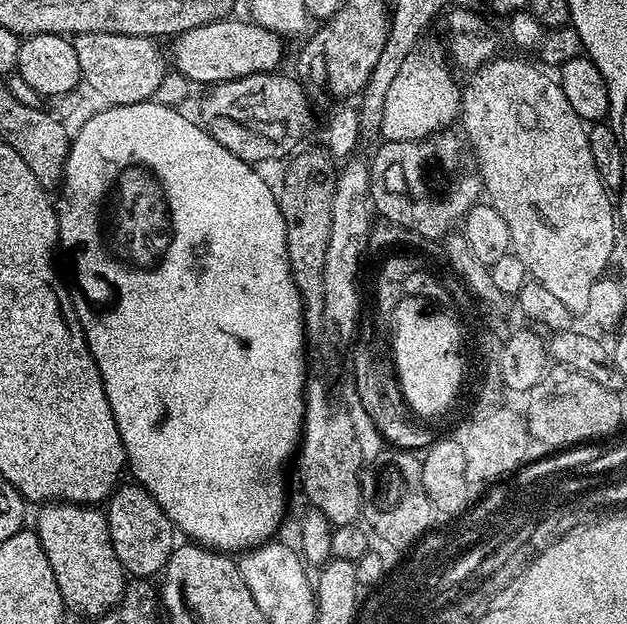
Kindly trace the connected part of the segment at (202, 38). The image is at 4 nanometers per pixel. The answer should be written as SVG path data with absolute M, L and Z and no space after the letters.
M232 19L215 20L209 24L198 26L198 30L186 30L186 34L175 37L171 41L171 67L175 71L181 72L185 79L193 85L204 84L203 86L220 84L223 80L237 80L255 72L276 72L279 69L280 59L284 56L283 42L285 41L270 29L264 29L261 25L249 22L247 19L245 21Z

